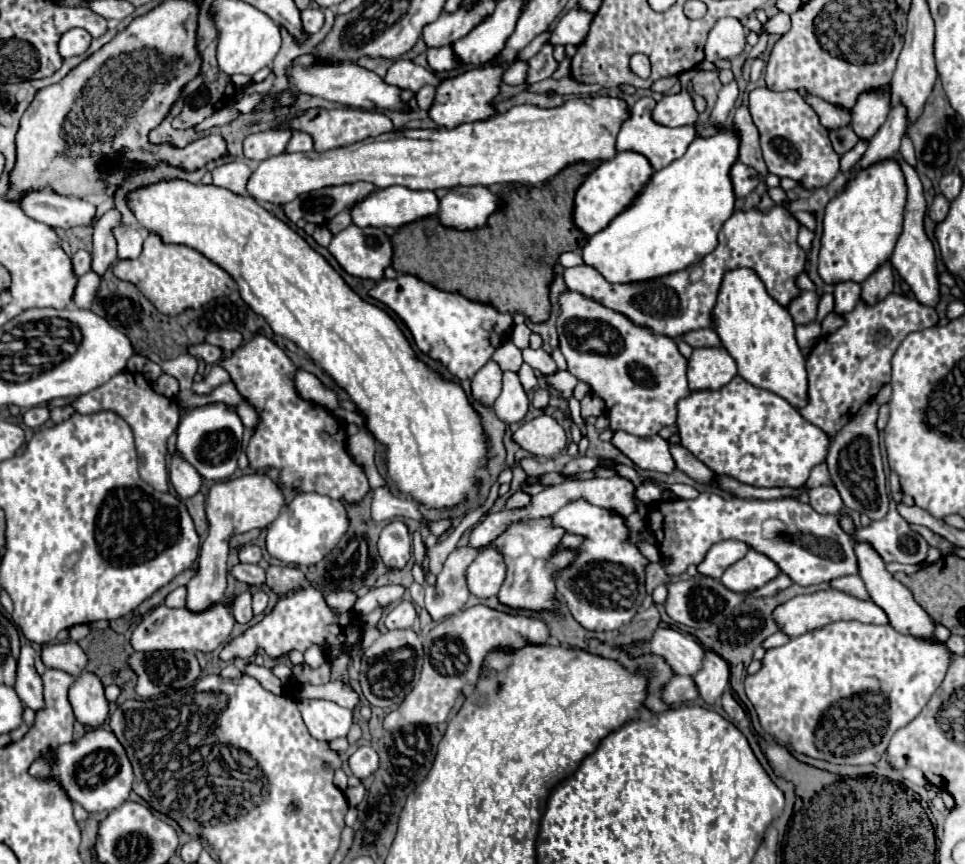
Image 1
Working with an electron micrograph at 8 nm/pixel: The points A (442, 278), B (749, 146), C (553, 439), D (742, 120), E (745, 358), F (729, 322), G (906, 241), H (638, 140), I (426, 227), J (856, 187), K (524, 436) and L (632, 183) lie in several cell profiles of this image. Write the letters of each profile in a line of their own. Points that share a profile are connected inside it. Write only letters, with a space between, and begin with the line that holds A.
A I
B D
C K
E F
G
H
J
L

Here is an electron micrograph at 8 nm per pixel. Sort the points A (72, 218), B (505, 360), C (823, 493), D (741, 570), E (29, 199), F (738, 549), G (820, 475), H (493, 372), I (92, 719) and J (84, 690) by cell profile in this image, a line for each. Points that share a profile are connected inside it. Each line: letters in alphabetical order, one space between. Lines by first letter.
A E
B
C
D
F
G
H
I J

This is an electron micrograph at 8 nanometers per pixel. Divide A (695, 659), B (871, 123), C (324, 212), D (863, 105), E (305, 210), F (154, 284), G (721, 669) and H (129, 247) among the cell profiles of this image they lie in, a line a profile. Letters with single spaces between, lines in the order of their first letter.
A
B D
C E
F
G
H

